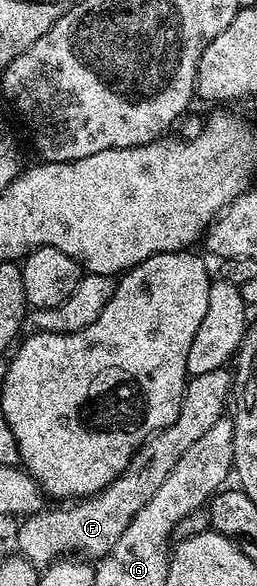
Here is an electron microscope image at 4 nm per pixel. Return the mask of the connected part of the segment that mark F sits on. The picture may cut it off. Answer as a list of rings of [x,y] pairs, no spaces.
[[[228,370],[192,376],[185,385],[179,417],[175,417],[175,421],[161,431],[153,432],[137,448],[133,460],[118,479],[108,483],[97,494],[82,498],[72,505],[57,505],[54,511],[42,509],[36,515],[24,516],[17,524],[16,550],[34,565],[56,563],[74,553],[93,561],[108,555],[115,541],[123,537],[123,529],[131,525],[135,513],[139,513],[139,509],[143,509],[143,505],[155,497],[159,485],[167,481],[167,473],[175,469],[179,457],[183,457],[183,453],[187,453],[187,449],[191,449],[191,445],[195,445],[195,441],[199,441],[199,437],[203,437],[203,433],[207,433],[207,429],[211,429],[211,425],[215,425],[215,421],[226,414],[230,395],[231,375]]]

